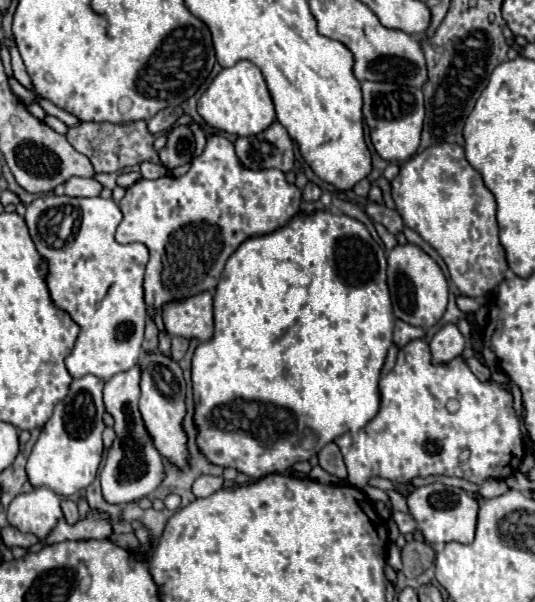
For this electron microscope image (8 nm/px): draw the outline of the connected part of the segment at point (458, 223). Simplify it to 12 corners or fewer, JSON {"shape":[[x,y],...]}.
{"shape":[[460,144],[392,180],[404,224],[482,298],[506,278],[496,200]]}

